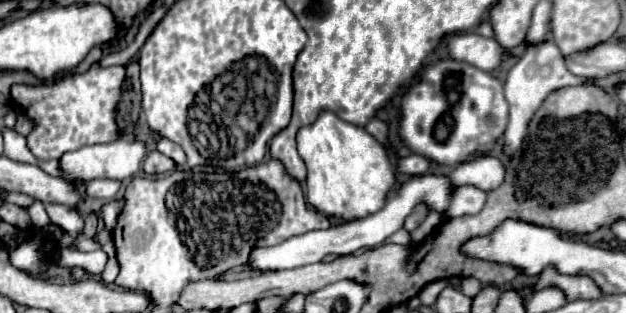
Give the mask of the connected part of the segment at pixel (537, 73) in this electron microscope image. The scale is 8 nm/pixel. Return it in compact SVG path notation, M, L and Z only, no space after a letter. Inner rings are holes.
M553 38L551 40L547 40L547 44L539 44L539 48L535 48L535 46L529 46L526 50L526 54L517 60L517 64L509 70L509 74L507 74L507 82L505 82L505 98L507 98L507 102L509 102L509 124L507 124L507 130L505 130L505 134L503 134L503 154L507 156L507 158L513 158L513 154L521 148L521 142L523 142L523 138L525 138L525 134L527 134L527 124L529 124L529 120L533 118L533 114L537 112L537 108L541 106L541 102L547 98L547 94L551 94L551 90L553 90L553 86L555 88L563 88L563 86L574 86L580 85L586 82L587 78L585 77L577 77L567 72L565 68L557 68L557 66L561 66L561 62L551 62L551 58L557 58L557 56L551 56L551 52L559 52L557 48L553 48L555 44L553 44Z

